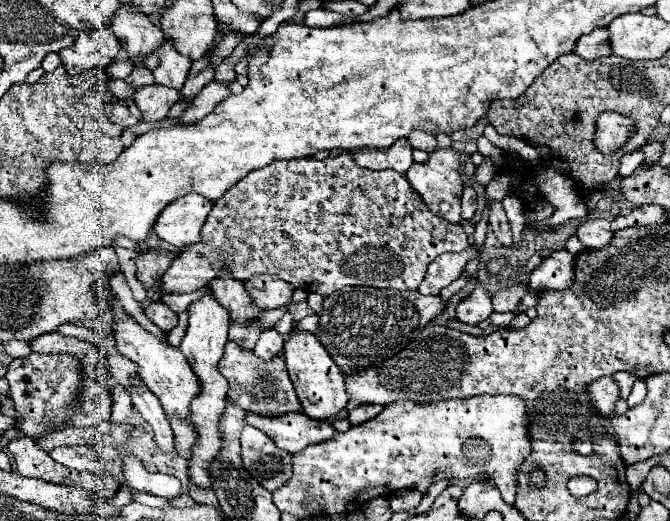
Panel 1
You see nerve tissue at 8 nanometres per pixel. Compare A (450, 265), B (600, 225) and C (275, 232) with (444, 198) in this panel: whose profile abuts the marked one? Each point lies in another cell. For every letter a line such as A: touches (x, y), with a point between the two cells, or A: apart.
A: apart
B: apart
C: touches (425, 203)

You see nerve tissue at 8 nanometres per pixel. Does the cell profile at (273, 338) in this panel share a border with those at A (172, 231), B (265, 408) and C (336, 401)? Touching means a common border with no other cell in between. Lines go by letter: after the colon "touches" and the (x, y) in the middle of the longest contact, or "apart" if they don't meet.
A: apart
B: touches (263, 358)
C: touches (283, 344)

